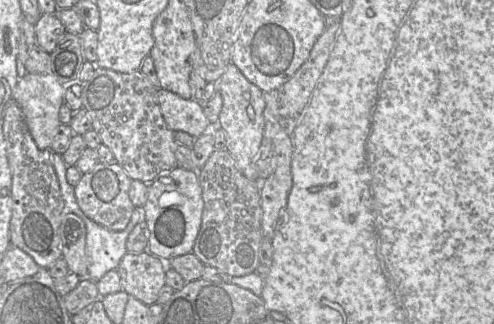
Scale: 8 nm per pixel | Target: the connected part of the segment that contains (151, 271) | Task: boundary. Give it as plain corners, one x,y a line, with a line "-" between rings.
148,251
127,252
116,270
120,276
122,291
147,306
156,303
161,289
166,285
166,262

